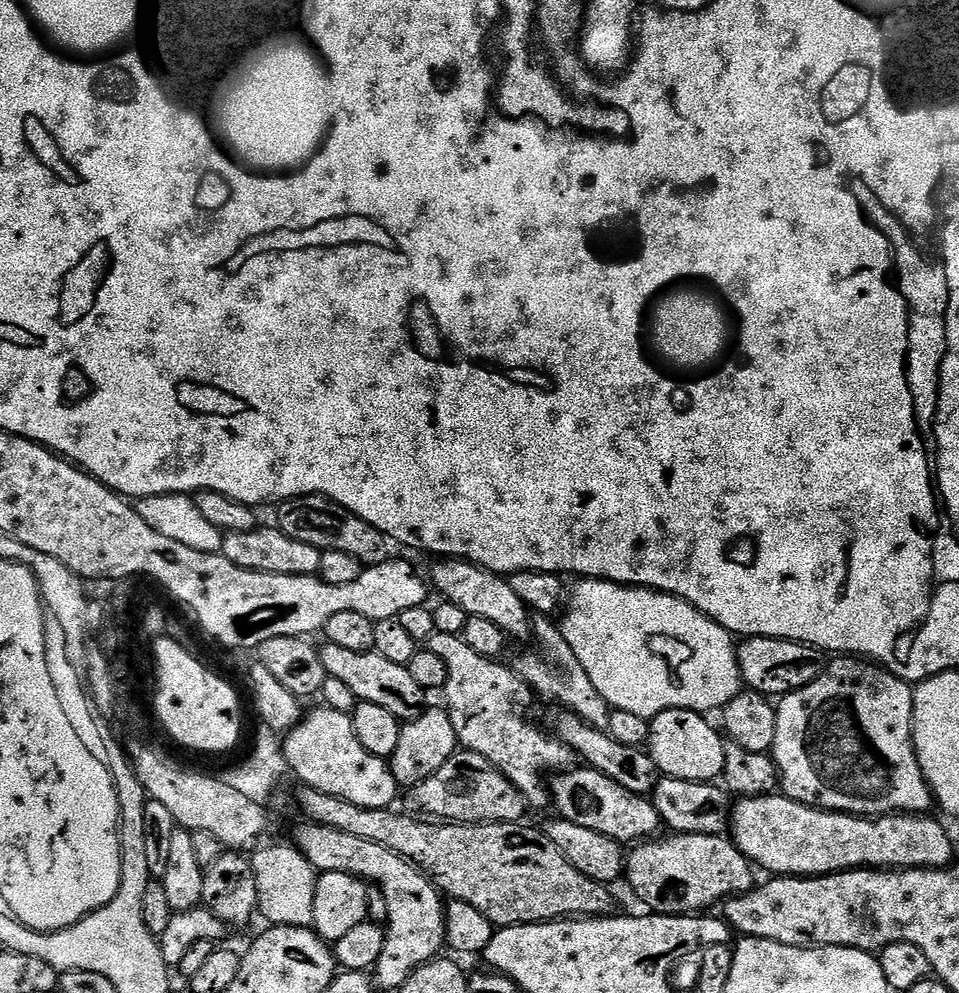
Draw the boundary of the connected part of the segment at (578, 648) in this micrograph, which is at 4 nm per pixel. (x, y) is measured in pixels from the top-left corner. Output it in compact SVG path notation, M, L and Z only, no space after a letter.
M580 578L571 585L566 596L568 613L559 621L560 632L589 675L594 689L612 710L630 710L645 718L657 716L671 708L709 714L724 709L742 690L740 664L736 660L737 645L733 633L718 622L703 616L693 604L658 592L655 588L615 584L613 580Z

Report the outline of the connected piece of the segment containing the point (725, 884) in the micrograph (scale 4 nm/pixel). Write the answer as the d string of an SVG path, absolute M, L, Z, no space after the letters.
M685 832L667 835L637 843L626 856L626 880L628 876L633 894L648 907L645 909L661 916L700 914L711 909L708 908L711 904L719 905L725 898L753 888L753 865L727 835Z

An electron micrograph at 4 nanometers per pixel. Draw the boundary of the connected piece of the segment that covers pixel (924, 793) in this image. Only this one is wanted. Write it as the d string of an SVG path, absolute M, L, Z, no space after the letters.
M836 658L832 665L825 667L818 679L814 682L810 682L806 686L802 686L796 692L789 692L788 695L779 697L776 704L776 733L774 734L774 742L772 743L772 751L770 753L772 760L776 764L776 774L778 777L778 788L783 795L790 797L792 800L796 800L800 804L811 804L814 808L822 808L825 812L847 812L849 816L866 816L869 818L875 818L878 816L890 816L893 814L924 814L929 811L928 807L933 807L934 797L932 795L931 788L928 787L928 783L924 780L924 775L920 769L920 763L916 757L916 748L912 744L912 693L913 689L910 687L909 681L899 680L893 672L885 670L881 665L875 662L869 662L864 658Z

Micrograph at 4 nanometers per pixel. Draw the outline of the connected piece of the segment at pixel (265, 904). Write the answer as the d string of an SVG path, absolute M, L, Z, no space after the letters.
M295 847L263 848L253 851L250 856L252 871L256 875L259 915L264 915L269 920L267 923L272 926L307 929L312 923L316 897L316 869Z

